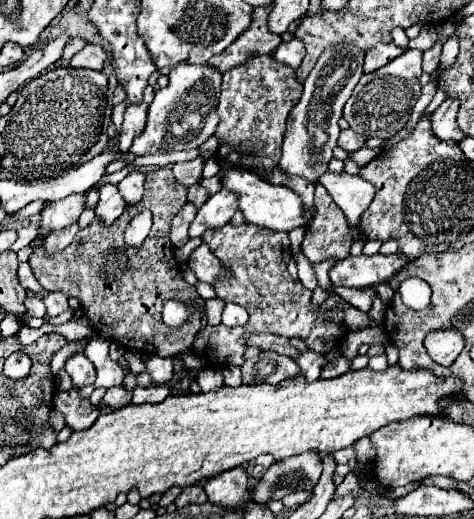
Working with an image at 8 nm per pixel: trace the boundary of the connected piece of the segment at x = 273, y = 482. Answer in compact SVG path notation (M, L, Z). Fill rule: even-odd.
M301 453L287 461L273 463L265 477L251 489L251 497L259 503L283 499L291 491L313 491L321 475L321 457L317 453Z

